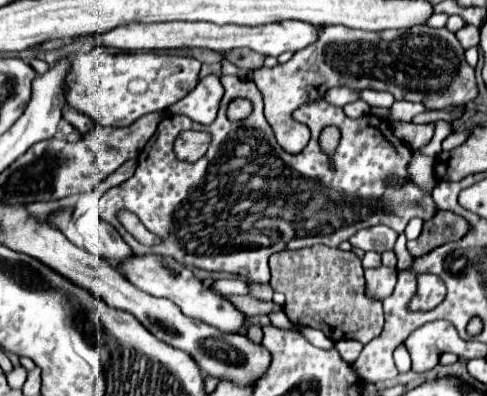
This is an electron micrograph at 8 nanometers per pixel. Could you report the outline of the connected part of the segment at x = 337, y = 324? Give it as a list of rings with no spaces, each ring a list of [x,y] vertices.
[[[308,247],[296,251],[280,251],[270,257],[270,287],[286,295],[284,313],[290,321],[316,327],[332,341],[356,339],[362,345],[376,339],[382,331],[382,303],[364,295],[364,275],[360,259],[346,255],[342,259],[340,249],[334,247]]]

